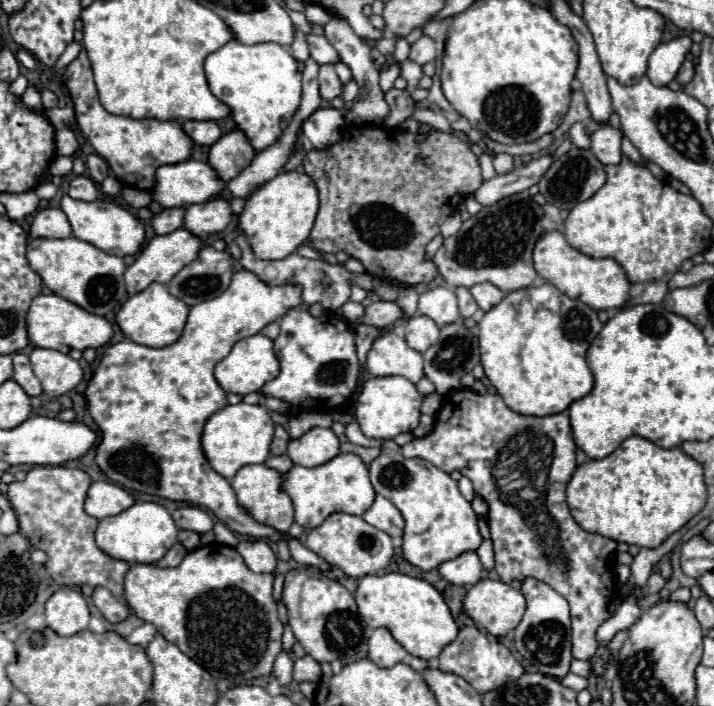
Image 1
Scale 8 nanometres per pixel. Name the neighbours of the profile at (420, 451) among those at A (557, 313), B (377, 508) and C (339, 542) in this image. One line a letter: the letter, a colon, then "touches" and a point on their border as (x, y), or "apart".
A: touches (528, 415)
B: apart
C: apart

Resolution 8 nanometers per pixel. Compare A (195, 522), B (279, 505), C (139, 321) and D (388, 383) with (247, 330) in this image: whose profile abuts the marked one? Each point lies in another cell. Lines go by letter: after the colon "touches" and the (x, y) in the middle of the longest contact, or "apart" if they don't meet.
A: touches (203, 508)
B: touches (251, 513)
C: touches (164, 345)
D: apart

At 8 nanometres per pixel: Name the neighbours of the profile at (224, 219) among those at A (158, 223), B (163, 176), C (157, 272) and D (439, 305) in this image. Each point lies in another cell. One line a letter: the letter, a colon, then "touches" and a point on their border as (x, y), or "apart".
A: touches (183, 217)
B: touches (204, 201)
C: touches (193, 234)
D: apart

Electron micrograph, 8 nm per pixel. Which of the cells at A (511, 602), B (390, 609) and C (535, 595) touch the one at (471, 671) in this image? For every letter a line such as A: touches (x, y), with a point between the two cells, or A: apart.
A: touches (488, 634)
B: touches (447, 644)
C: touches (520, 659)

